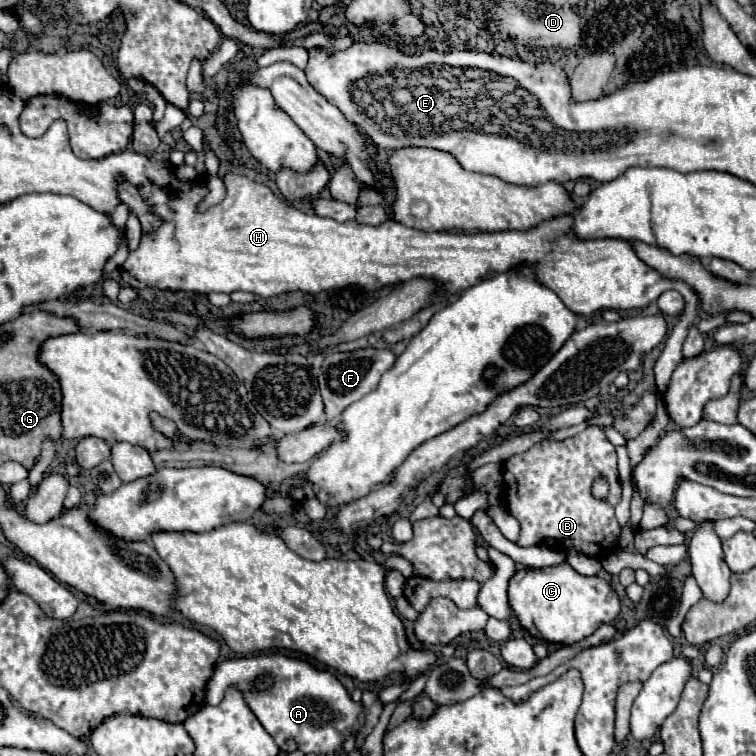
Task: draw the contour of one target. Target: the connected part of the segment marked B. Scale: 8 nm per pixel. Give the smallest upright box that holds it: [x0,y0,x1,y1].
[502,427,622,559]

